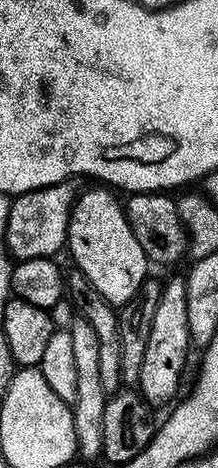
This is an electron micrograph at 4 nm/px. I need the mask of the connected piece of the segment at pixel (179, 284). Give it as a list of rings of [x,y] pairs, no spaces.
[[[182,277],[166,279],[161,300],[157,300],[157,312],[153,314],[153,328],[149,328],[149,340],[145,344],[145,360],[141,360],[137,390],[155,408],[165,405],[178,392],[183,369],[187,366],[187,353],[193,350],[189,332],[189,308],[185,308],[186,291],[187,283]]]

